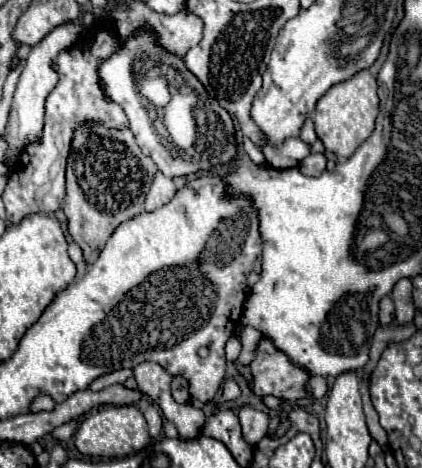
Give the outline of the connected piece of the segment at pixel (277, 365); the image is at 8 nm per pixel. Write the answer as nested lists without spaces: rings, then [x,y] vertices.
[[[262,338],[256,358],[250,364],[256,396],[276,396],[284,400],[306,398],[306,382],[310,374],[292,364],[284,352],[278,352],[270,340]]]

